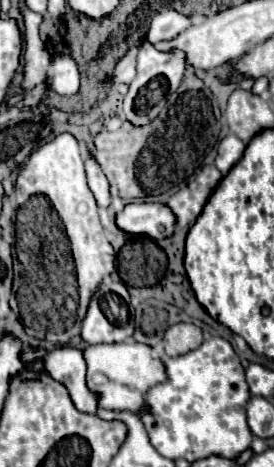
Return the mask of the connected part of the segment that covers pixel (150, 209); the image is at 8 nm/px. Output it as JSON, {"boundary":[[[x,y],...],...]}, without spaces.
{"boundary":[[[127,204],[115,216],[115,224],[125,234],[147,234],[153,240],[169,238],[175,216],[165,204]]]}

